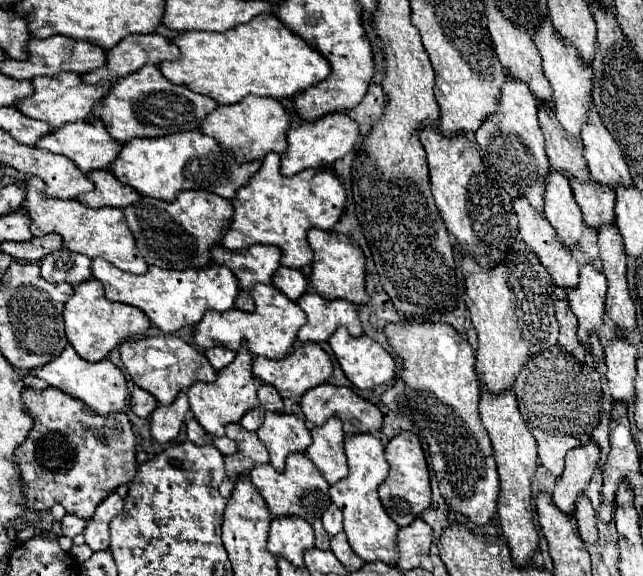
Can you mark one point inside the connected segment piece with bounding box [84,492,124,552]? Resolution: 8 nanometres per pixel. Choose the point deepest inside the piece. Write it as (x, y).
(97, 536)

